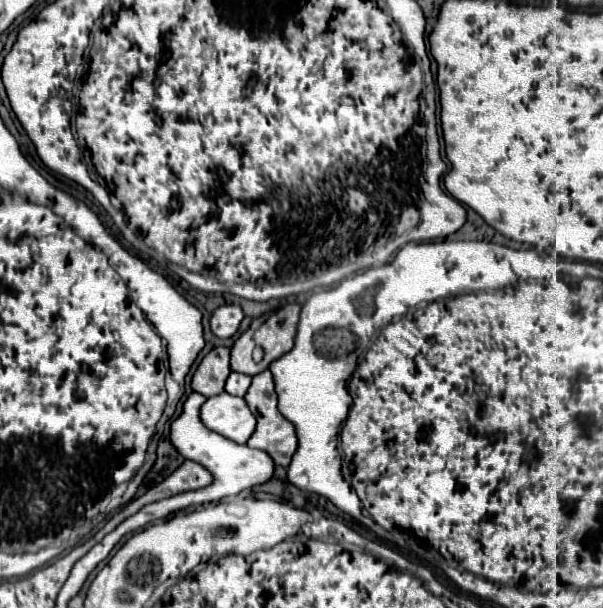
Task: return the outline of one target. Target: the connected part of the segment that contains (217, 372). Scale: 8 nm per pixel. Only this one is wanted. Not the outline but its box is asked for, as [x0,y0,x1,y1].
[192,346,230,398]

